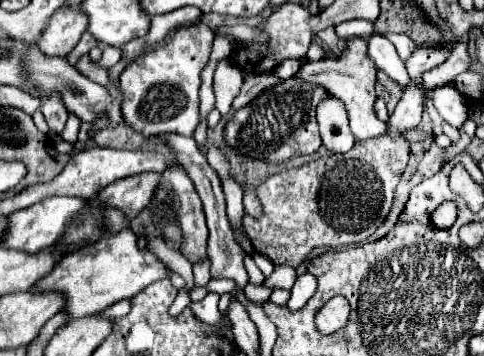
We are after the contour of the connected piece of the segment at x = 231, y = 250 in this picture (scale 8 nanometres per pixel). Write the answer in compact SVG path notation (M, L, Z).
M162 134L158 136L170 150L172 154L176 156L178 164L186 170L186 174L192 178L200 198L202 198L202 204L204 204L204 212L206 212L206 222L208 222L208 230L210 230L210 238L208 238L208 256L212 260L212 278L232 278L238 282L238 286L246 286L248 284L248 272L242 264L244 260L244 252L242 248L236 244L234 236L232 236L232 230L230 230L230 222L228 222L228 216L226 216L226 202L224 202L224 192L222 192L222 186L220 186L220 180L216 176L216 172L210 168L206 156L200 154L200 150L196 148L196 142L194 138L188 138L188 136L174 136L174 134Z

